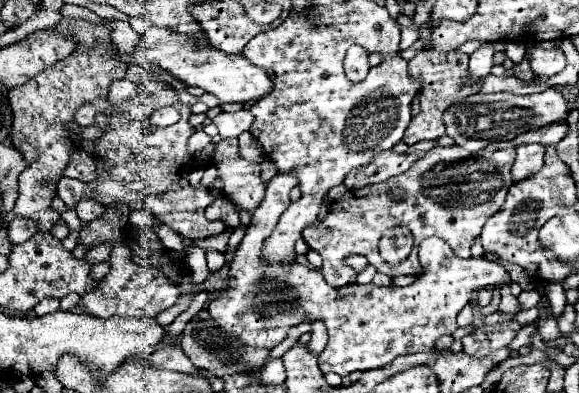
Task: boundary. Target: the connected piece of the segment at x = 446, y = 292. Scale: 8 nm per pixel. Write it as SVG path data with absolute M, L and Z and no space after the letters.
M277 174L269 180L267 184L267 194L261 202L261 206L253 212L251 224L247 228L245 238L241 240L235 258L229 266L229 278L225 280L225 290L219 292L215 300L209 304L209 314L221 326L227 334L237 336L245 346L253 348L273 348L279 342L285 340L287 332L291 326L297 326L303 318L311 320L323 320L327 330L329 330L329 342L327 348L321 352L321 372L335 372L335 374L351 374L355 370L367 370L367 368L383 368L391 360L403 354L413 354L413 352L433 352L435 350L435 340L443 334L451 334L457 328L457 314L465 304L475 300L477 292L483 288L499 288L509 282L509 274L505 272L503 266L489 262L485 258L467 258L461 260L453 254L453 250L447 246L445 240L441 238L427 238L418 247L420 263L425 268L425 274L421 274L411 286L375 286L375 284L349 284L343 288L333 288L325 282L323 274L317 270L311 270L307 266L295 264L295 266L267 266L261 260L261 248L263 242L269 238L273 232L273 226L277 226L279 216L287 210L291 204L289 192L291 188L297 186L297 178L293 174Z

